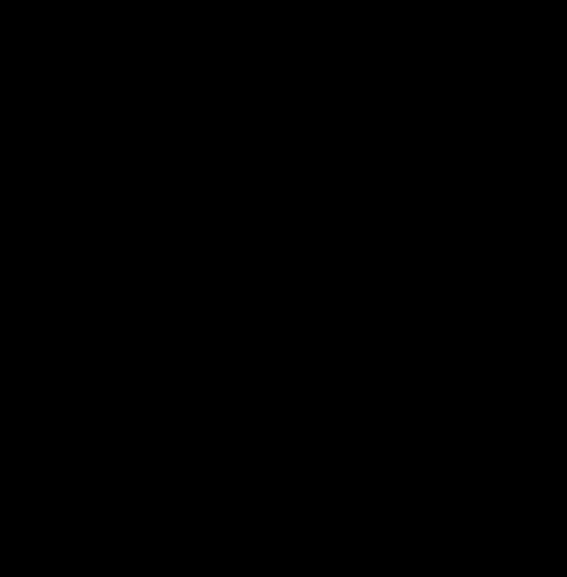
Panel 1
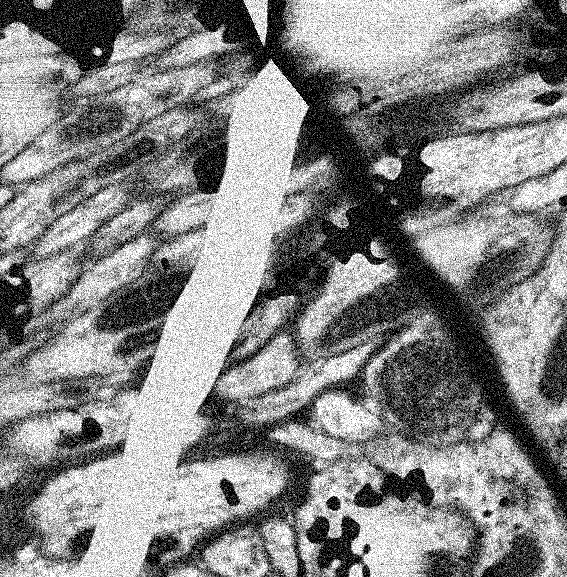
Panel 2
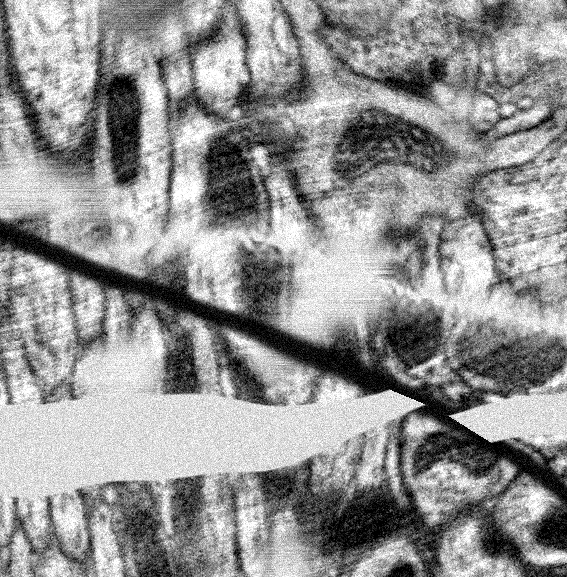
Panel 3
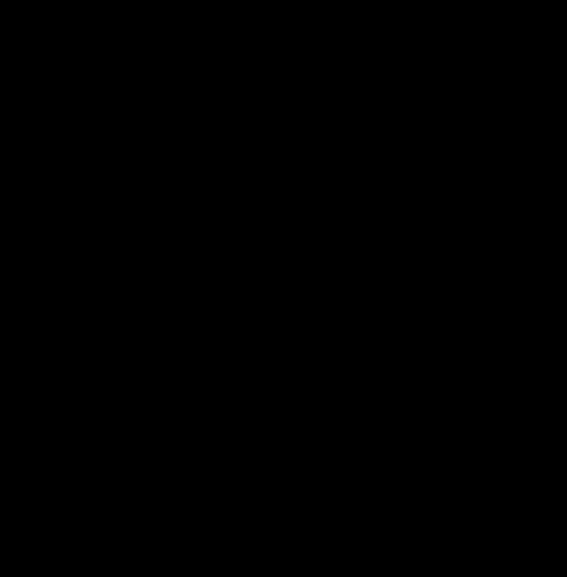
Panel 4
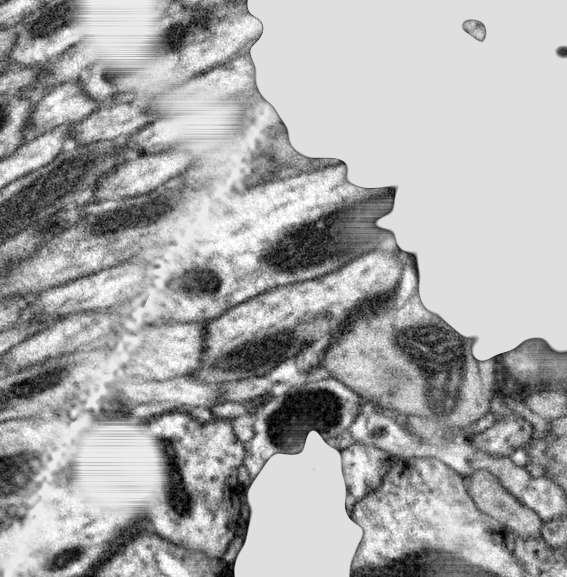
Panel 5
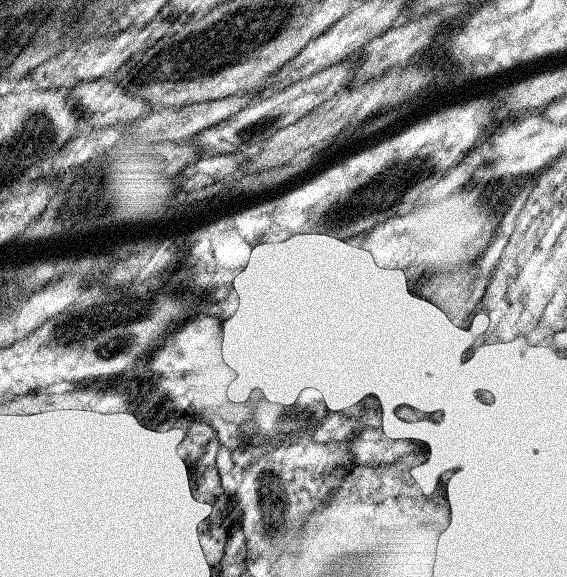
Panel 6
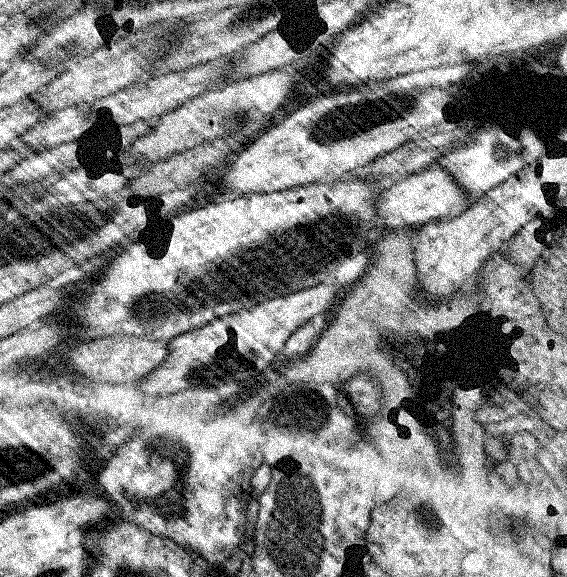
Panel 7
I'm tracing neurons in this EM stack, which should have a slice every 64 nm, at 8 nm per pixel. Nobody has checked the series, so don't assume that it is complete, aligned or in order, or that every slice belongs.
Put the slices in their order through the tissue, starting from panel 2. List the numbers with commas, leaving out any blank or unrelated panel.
2, 6, 5, 3, 7

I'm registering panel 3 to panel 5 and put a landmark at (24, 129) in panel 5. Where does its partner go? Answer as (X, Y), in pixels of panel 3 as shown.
(72, 532)

